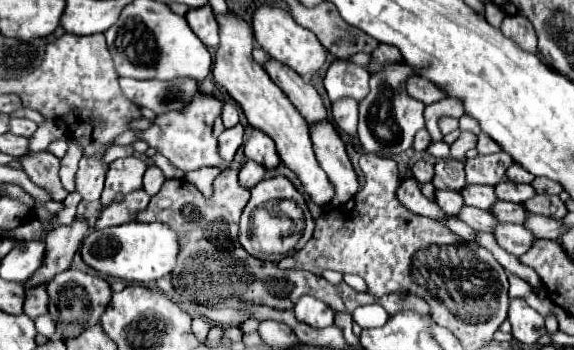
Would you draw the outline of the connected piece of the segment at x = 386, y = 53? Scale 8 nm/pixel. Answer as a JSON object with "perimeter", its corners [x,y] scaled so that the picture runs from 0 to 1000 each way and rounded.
{"perimeter":[[[664,123],[650,151],[646,151],[646,180],[639,186],[639,203],[650,209],[657,197],[664,197],[667,186],[681,186],[681,180],[699,180],[699,151],[692,134],[681,134],[681,129],[671,129]]]}

